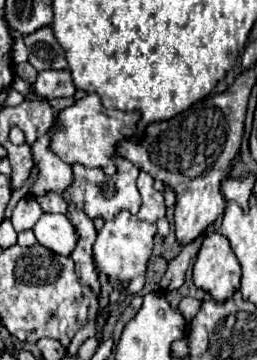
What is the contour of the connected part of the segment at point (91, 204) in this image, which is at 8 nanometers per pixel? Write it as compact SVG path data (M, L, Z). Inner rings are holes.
M117 156L115 158L115 166L117 166L117 172L113 176L107 176L103 174L101 168L87 168L87 166L81 166L81 164L73 164L73 184L63 190L63 192L45 192L41 196L35 196L35 200L39 202L39 206L43 208L43 212L61 212L61 214L67 214L67 206L69 204L75 204L75 206L81 206L83 212L89 216L89 218L103 218L103 220L109 220L109 216L115 216L117 212L121 210L129 210L131 214L139 212L139 206L141 206L141 196L139 196L139 190L135 186L135 180L139 176L139 168L135 168L129 160Z

